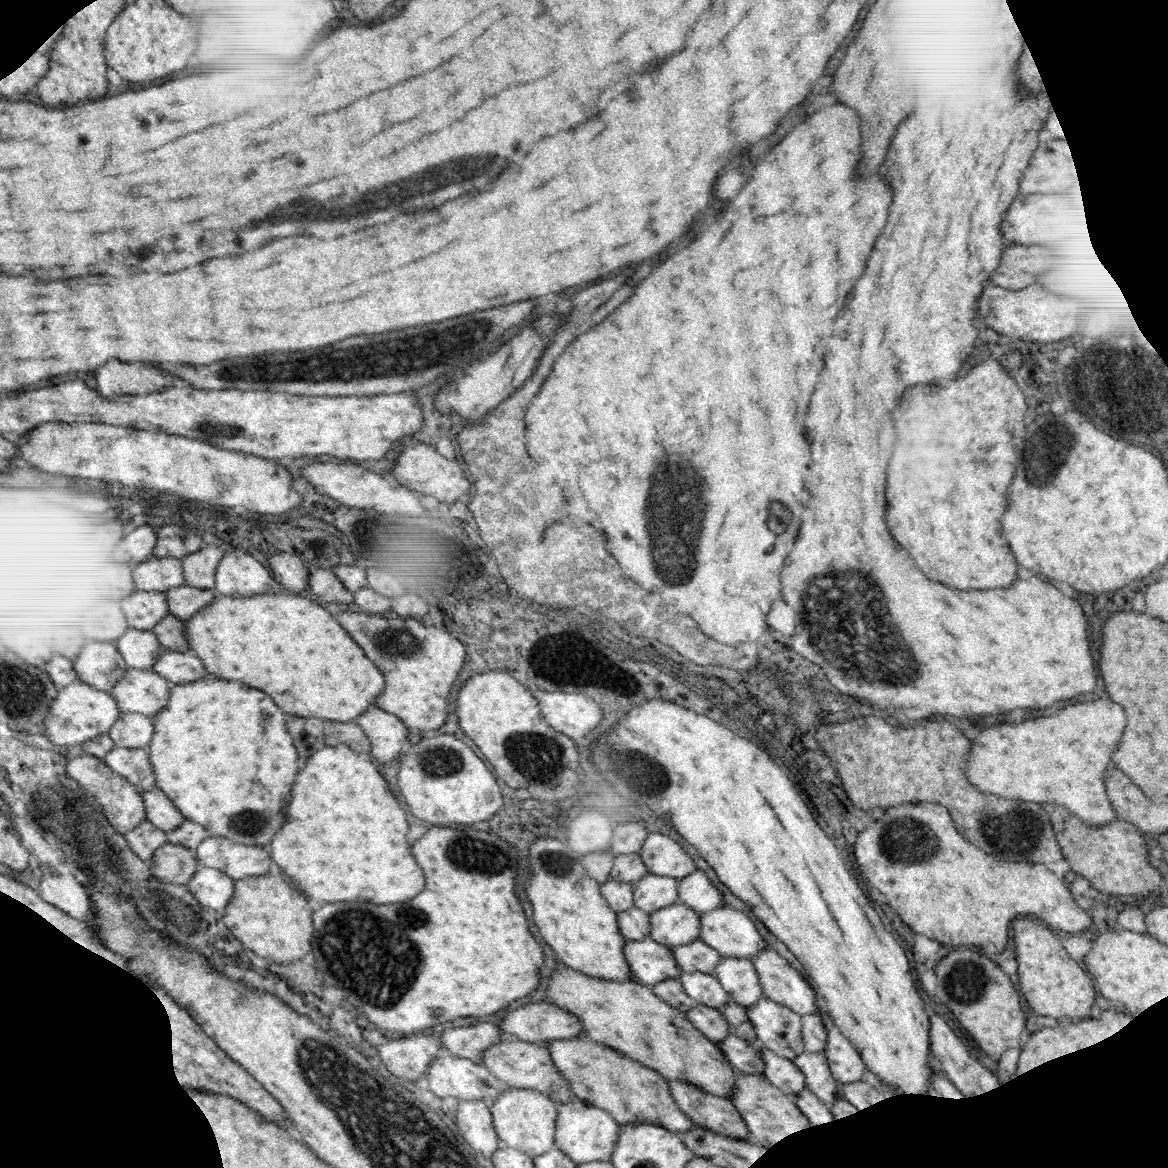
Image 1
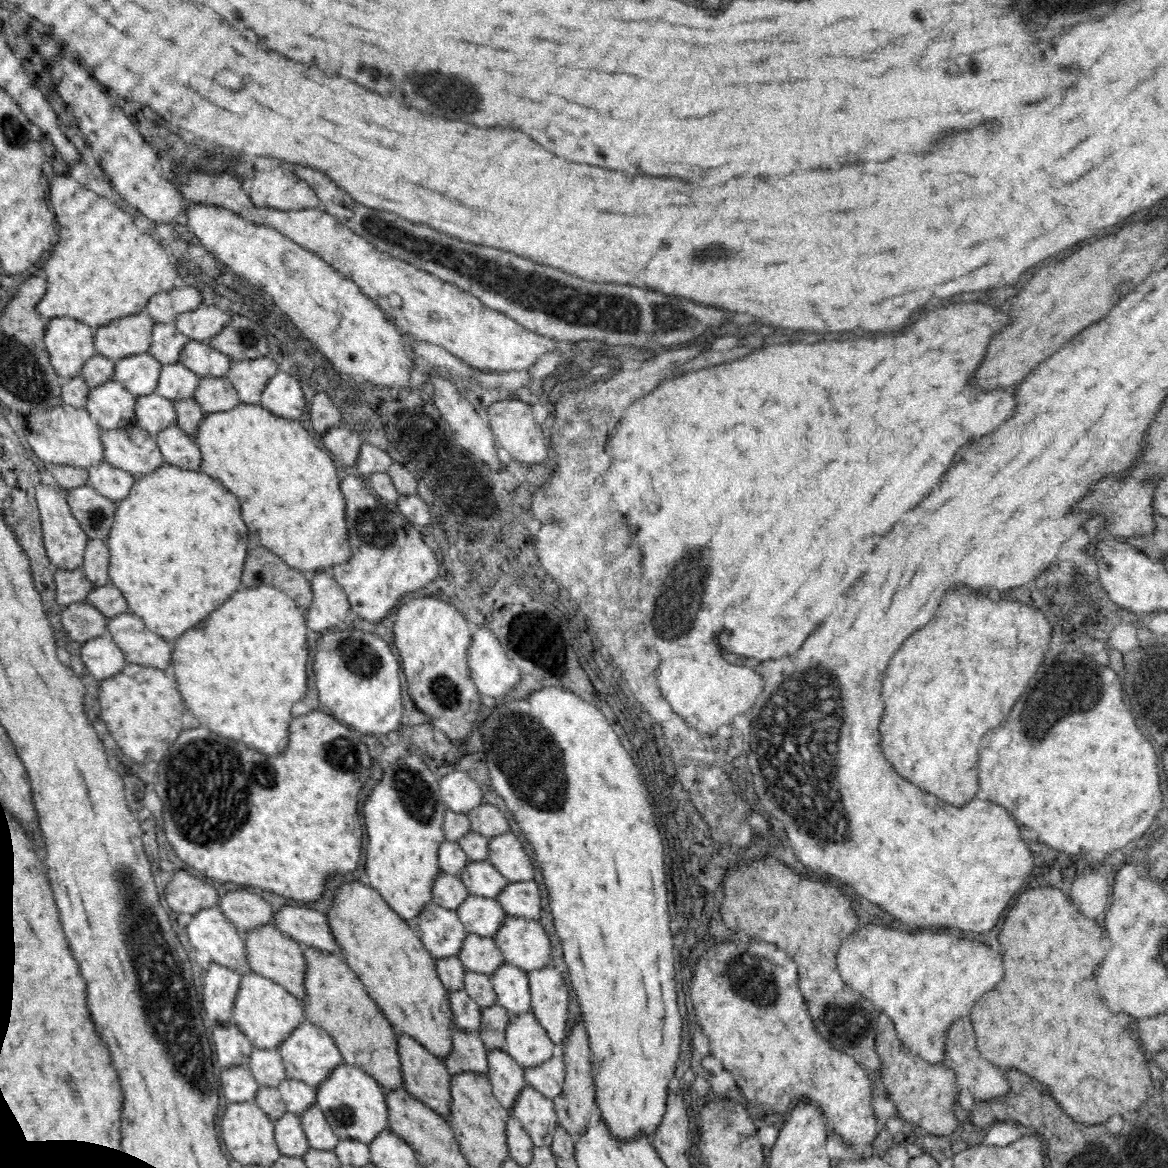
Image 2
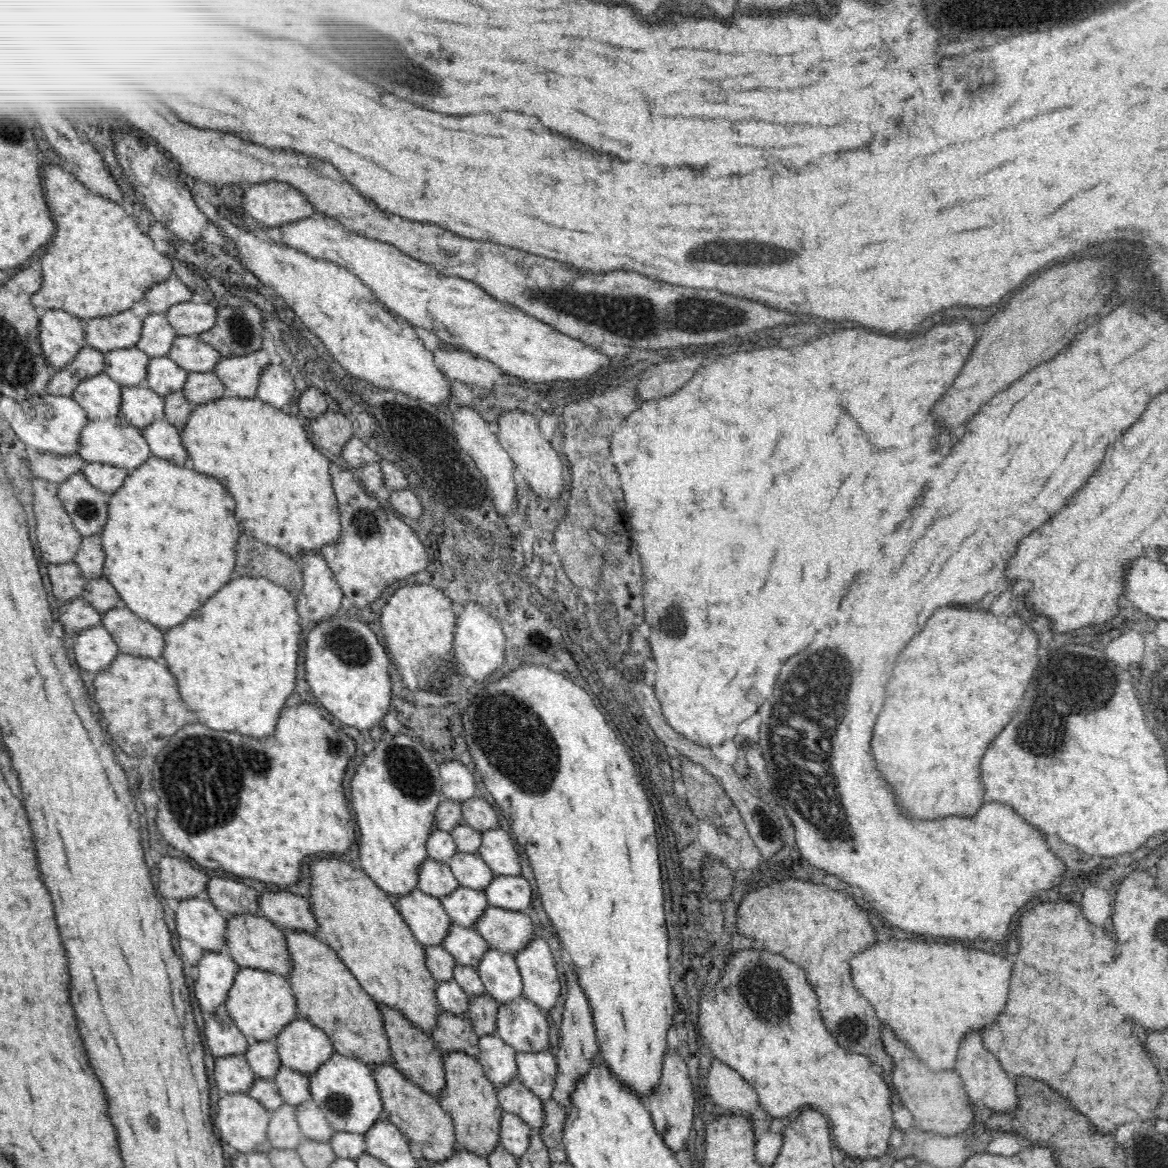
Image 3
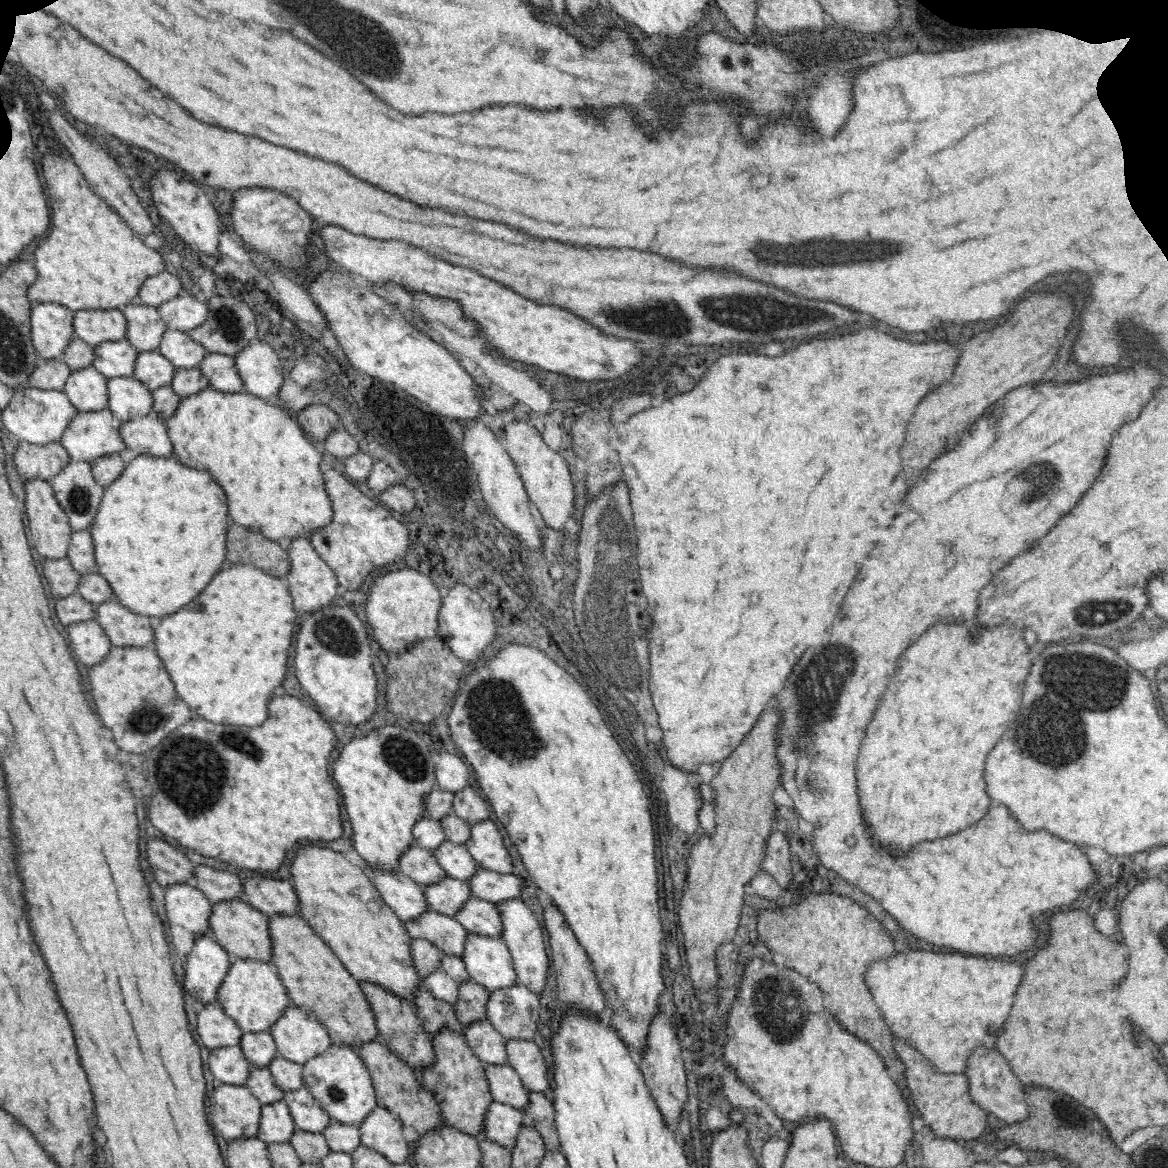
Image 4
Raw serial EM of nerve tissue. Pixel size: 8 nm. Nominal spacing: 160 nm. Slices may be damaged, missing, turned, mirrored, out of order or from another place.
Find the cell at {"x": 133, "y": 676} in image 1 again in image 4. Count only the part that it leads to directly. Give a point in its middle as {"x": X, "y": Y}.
{"x": 92, "y": 434}

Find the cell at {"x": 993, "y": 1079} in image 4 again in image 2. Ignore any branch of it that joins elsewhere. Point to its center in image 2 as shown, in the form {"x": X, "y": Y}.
{"x": 973, "y": 1072}

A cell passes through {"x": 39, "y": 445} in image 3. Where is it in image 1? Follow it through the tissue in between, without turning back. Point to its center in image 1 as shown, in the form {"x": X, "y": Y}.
{"x": 79, "y": 713}

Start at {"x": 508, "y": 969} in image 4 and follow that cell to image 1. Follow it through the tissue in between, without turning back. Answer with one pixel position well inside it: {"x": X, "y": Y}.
{"x": 737, "y": 976}

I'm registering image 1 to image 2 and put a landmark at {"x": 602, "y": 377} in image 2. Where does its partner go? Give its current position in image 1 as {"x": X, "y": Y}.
{"x": 498, "y": 395}

